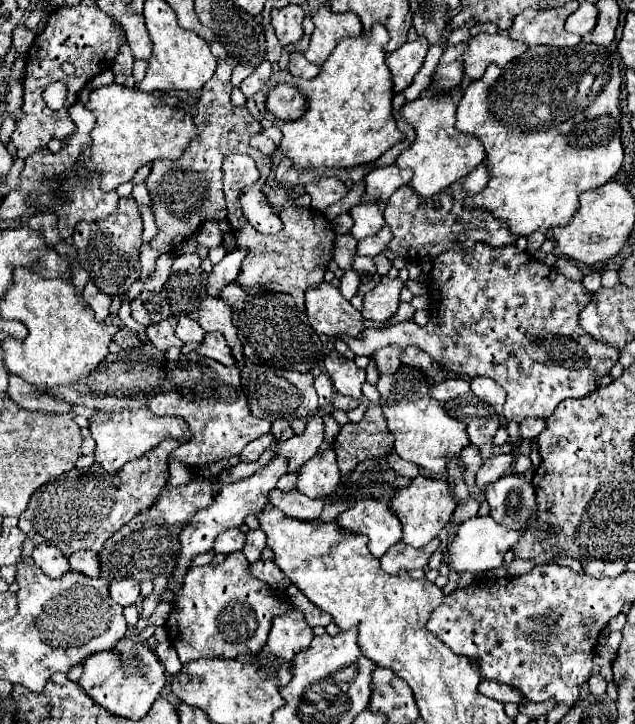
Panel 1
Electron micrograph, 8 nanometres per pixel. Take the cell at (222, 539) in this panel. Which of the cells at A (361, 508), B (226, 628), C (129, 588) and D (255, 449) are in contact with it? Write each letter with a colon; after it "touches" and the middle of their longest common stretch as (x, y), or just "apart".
A: apart
B: touches (234, 551)
C: apart
D: apart

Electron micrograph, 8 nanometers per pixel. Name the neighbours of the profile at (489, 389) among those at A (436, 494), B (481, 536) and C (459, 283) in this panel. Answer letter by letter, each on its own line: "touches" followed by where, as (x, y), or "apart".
A: apart
B: apart
C: touches (501, 387)

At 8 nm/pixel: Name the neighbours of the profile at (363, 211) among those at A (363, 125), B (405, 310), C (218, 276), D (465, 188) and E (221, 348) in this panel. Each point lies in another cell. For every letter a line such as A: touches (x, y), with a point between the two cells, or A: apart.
A: apart
B: apart
C: apart
D: touches (383, 214)
E: apart

